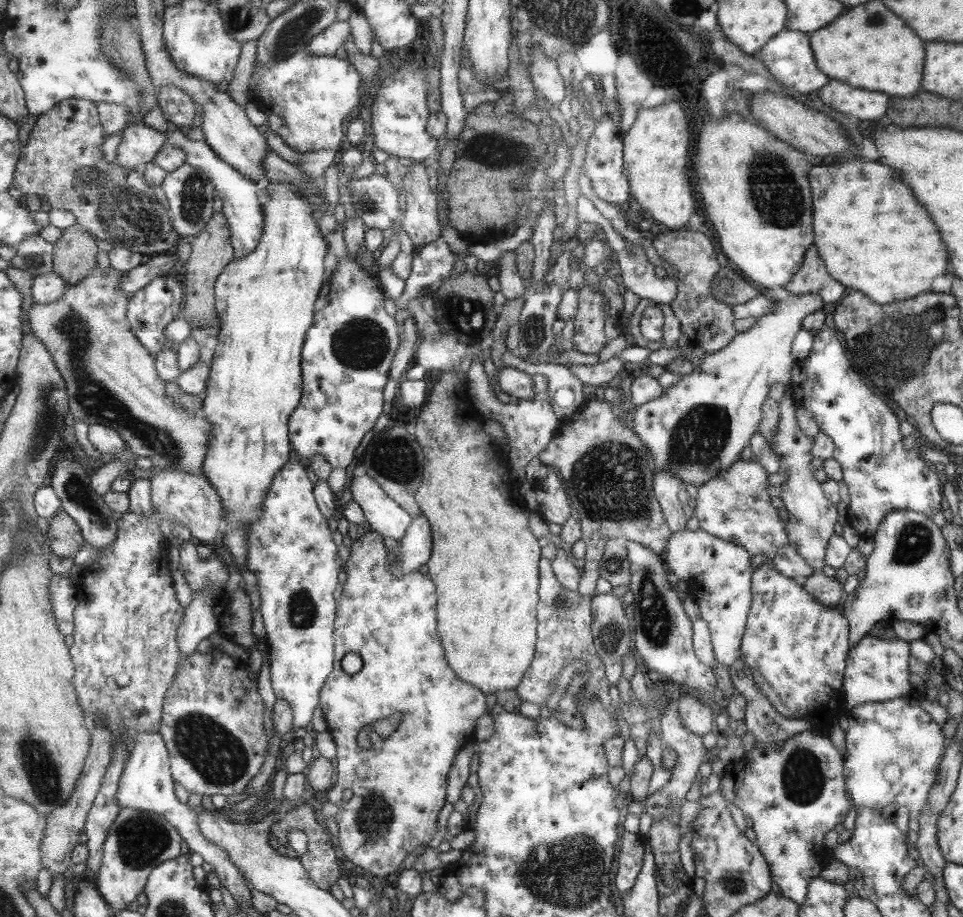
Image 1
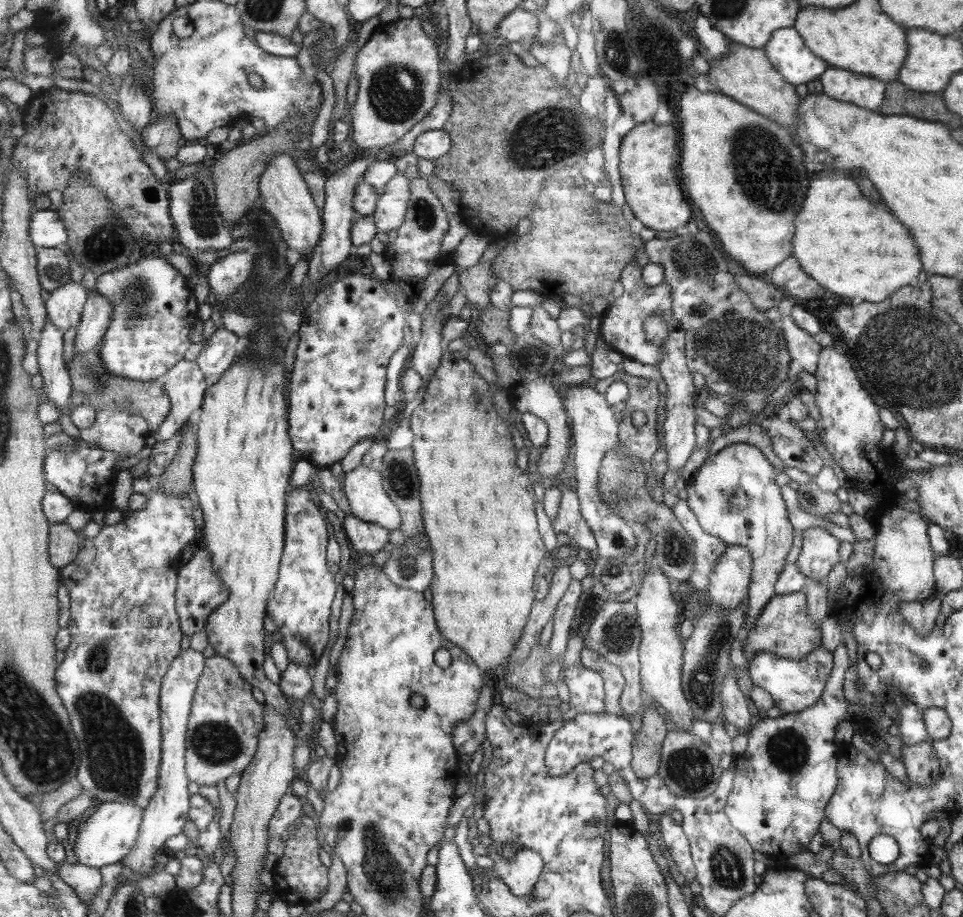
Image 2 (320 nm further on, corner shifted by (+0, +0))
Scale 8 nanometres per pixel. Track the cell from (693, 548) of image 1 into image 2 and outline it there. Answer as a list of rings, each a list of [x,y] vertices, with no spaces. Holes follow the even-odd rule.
[[[728,545],[709,575],[705,592],[712,598],[711,605],[723,610],[739,607],[739,601],[748,594],[751,571],[752,558],[747,548]]]

